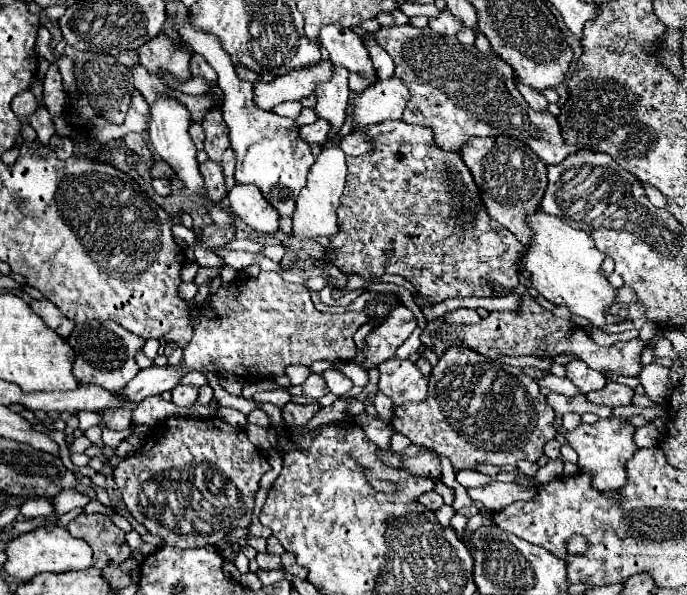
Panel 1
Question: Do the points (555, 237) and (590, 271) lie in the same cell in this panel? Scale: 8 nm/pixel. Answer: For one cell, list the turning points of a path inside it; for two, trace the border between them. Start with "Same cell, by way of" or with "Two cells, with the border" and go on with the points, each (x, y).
Same cell, by way of (575, 251)

